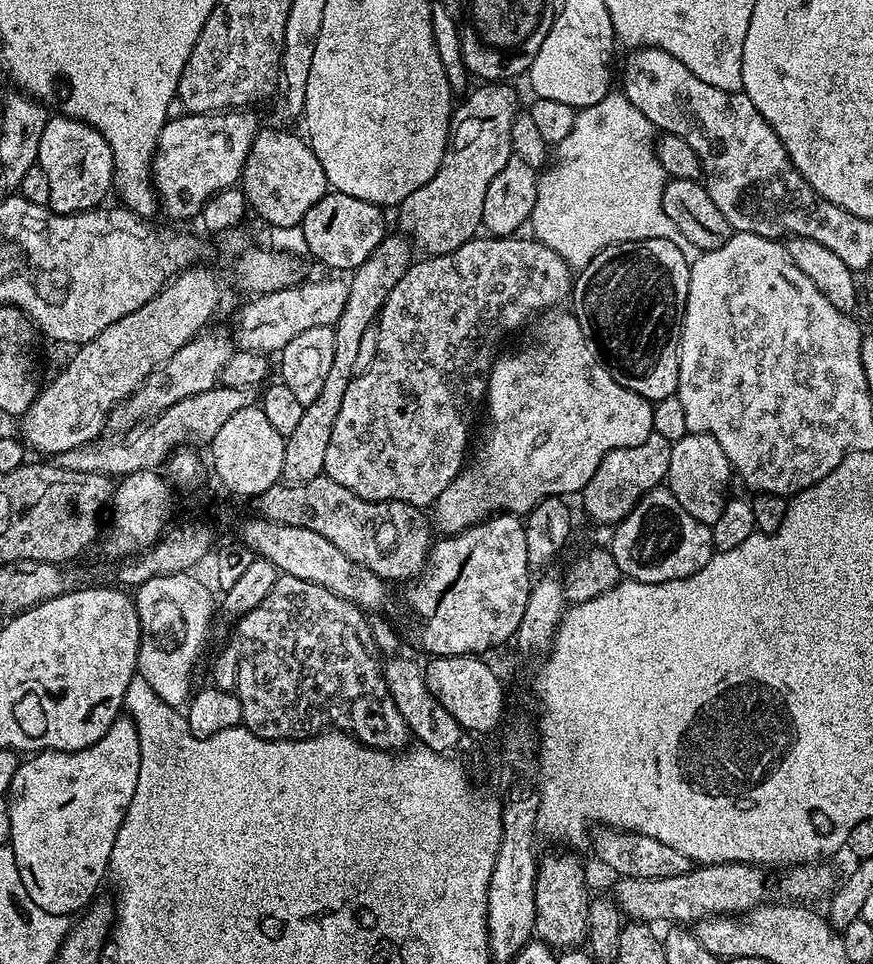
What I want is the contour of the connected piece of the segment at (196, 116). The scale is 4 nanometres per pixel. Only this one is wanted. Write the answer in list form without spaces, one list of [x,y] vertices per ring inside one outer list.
[[[225,110],[223,112],[193,112],[165,124],[158,138],[156,157],[152,159],[152,174],[156,185],[158,204],[176,220],[188,220],[191,216],[199,217],[206,202],[215,192],[241,183],[244,175],[244,163],[250,154],[250,146],[258,131],[256,116],[252,110]]]

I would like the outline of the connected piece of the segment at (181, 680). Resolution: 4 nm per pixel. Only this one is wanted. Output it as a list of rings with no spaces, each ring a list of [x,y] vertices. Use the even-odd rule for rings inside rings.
[[[172,572],[139,585],[134,599],[140,623],[136,659],[139,679],[145,680],[166,706],[183,709],[193,695],[192,670],[212,624],[212,592],[192,574]]]

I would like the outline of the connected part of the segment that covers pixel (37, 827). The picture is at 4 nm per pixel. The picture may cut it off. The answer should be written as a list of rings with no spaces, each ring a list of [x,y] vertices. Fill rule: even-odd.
[[[131,718],[115,720],[94,746],[77,752],[45,750],[29,755],[21,763],[7,797],[12,835],[10,847],[22,886],[26,886],[26,894],[34,898],[34,906],[42,906],[42,910],[55,916],[71,917],[72,912],[83,913],[93,903],[92,895],[99,890],[104,875],[109,875],[114,842],[138,786],[139,765],[138,730],[136,721]]]

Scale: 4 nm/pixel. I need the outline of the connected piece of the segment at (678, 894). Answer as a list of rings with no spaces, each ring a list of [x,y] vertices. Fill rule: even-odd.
[[[748,862],[730,864],[706,864],[693,867],[678,878],[630,878],[619,877],[615,882],[614,899],[621,913],[629,921],[655,925],[656,920],[668,922],[695,922],[707,916],[731,916],[747,914],[757,904],[765,903],[764,876],[759,867]]]

